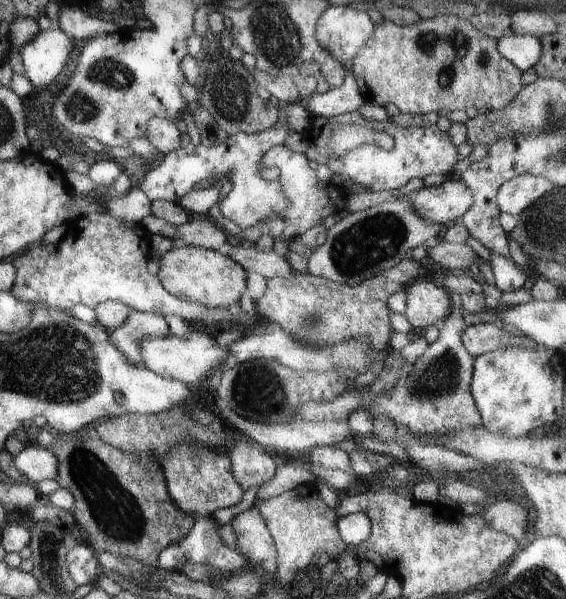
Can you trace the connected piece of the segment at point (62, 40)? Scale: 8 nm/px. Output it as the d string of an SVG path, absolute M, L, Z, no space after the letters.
M52 25L20 49L24 77L36 87L46 87L62 71L72 51L72 37Z

